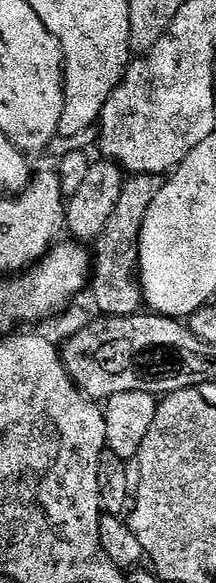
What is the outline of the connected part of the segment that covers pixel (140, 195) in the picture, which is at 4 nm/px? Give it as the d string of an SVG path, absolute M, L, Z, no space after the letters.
M145 173L131 175L122 187L120 199L114 208L114 212L108 218L108 222L103 228L100 239L106 243L106 258L110 260L106 264L106 286L102 286L102 304L97 311L103 317L108 316L137 316L143 307L142 282L138 270L139 262L139 239L142 236L144 218L156 202L156 194L160 194L164 180L162 176L148 176Z

